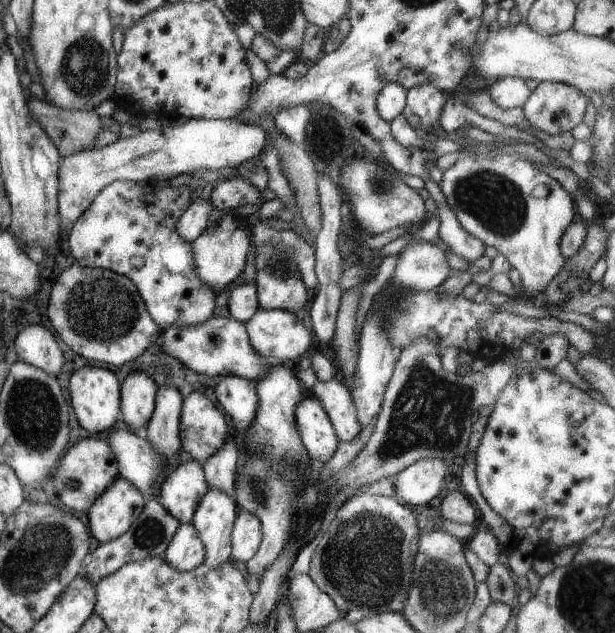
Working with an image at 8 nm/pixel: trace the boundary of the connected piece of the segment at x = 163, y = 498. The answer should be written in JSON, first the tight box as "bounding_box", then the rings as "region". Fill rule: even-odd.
{"bounding_box":[155,457,208,523],"region":[[[186,457],[164,478],[155,499],[177,521],[191,523],[198,503],[208,488],[202,464]]]}

